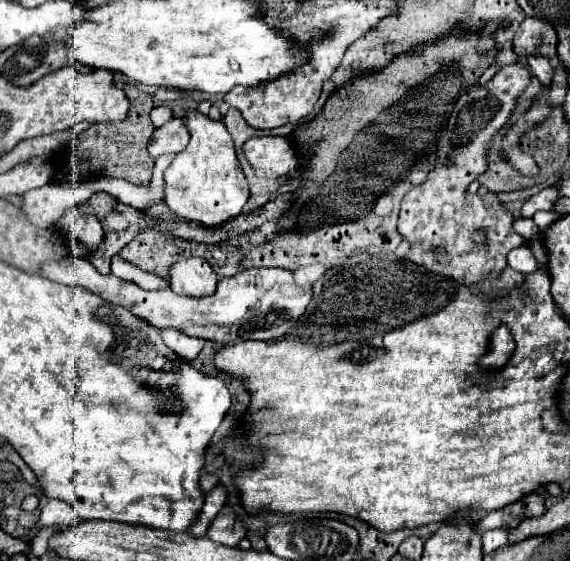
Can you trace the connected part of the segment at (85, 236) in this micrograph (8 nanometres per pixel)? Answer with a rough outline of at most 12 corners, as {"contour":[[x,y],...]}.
{"contour":[[69,208],[57,222],[83,242],[89,252],[103,242],[103,226],[97,218]]}

